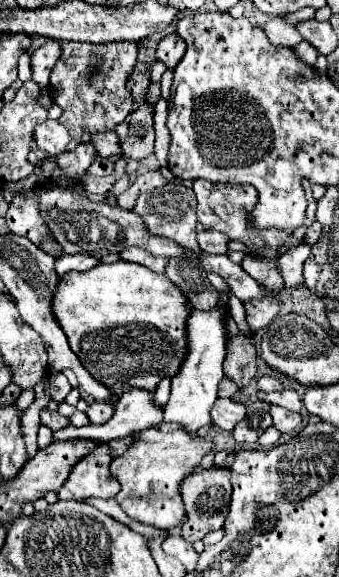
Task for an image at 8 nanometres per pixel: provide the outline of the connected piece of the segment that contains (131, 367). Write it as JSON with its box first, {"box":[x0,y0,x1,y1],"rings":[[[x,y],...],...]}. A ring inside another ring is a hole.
{"box":[52,261,190,395],"rings":[[[116,261],[88,269],[84,273],[70,271],[60,277],[56,295],[52,299],[52,315],[60,323],[68,337],[68,343],[82,365],[94,379],[112,389],[114,395],[122,395],[132,387],[154,391],[164,375],[176,375],[186,355],[186,317],[190,311],[188,297],[166,279],[138,263]]]}

